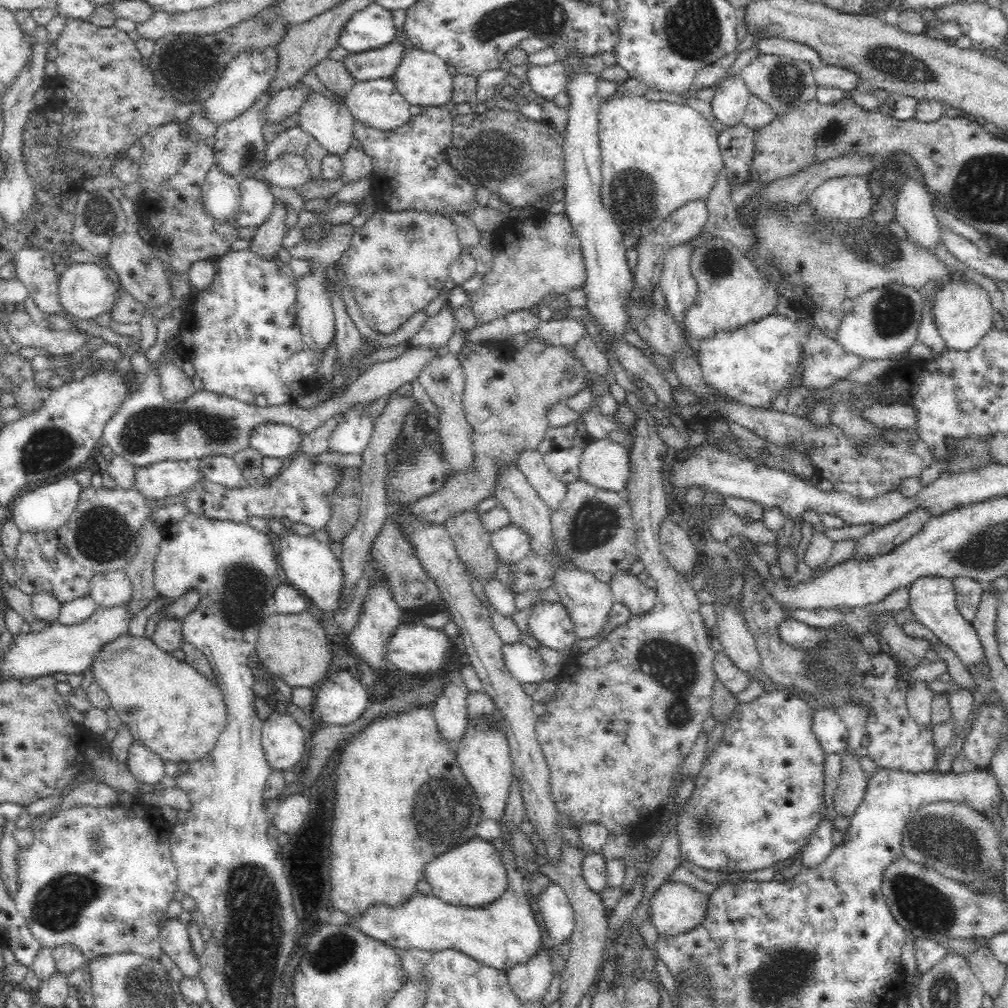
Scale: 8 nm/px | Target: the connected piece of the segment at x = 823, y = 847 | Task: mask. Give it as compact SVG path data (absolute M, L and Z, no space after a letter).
M824 814L824 818L818 824L818 828L812 832L812 836L809 836L806 844L800 850L803 866L806 868L816 868L836 848L832 840L833 830L832 820L829 820L828 816Z

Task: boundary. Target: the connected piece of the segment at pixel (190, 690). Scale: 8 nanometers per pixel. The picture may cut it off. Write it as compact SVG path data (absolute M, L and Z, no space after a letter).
M126 634L107 642L99 652L96 652L94 658L92 658L89 669L92 670L92 674L94 674L93 682L101 686L104 692L109 696L111 707L117 711L122 720L122 725L130 730L134 740L142 744L142 746L146 747L148 750L151 750L162 760L170 760L170 762L176 763L184 761L191 763L192 761L200 760L204 755L212 752L212 749L216 746L218 737L222 734L227 724L227 706L218 685L200 674L198 670L192 668L192 666L188 665L185 661L178 661L171 653L158 648L150 638L144 636L134 637Z

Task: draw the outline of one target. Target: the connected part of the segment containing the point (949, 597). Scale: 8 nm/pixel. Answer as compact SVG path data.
M921 577L909 586L909 608L913 612L913 618L930 628L937 638L946 644L954 653L962 665L974 668L979 664L987 665L984 656L984 646L972 623L962 617L962 613L956 608L956 592L952 579L944 577Z

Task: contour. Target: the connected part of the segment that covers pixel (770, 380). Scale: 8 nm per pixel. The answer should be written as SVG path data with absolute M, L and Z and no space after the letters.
M773 312L764 316L764 319L730 332L712 332L711 336L698 342L696 357L706 383L722 397L730 397L750 407L770 407L771 402L800 373L802 367L800 354L803 348L795 323Z

